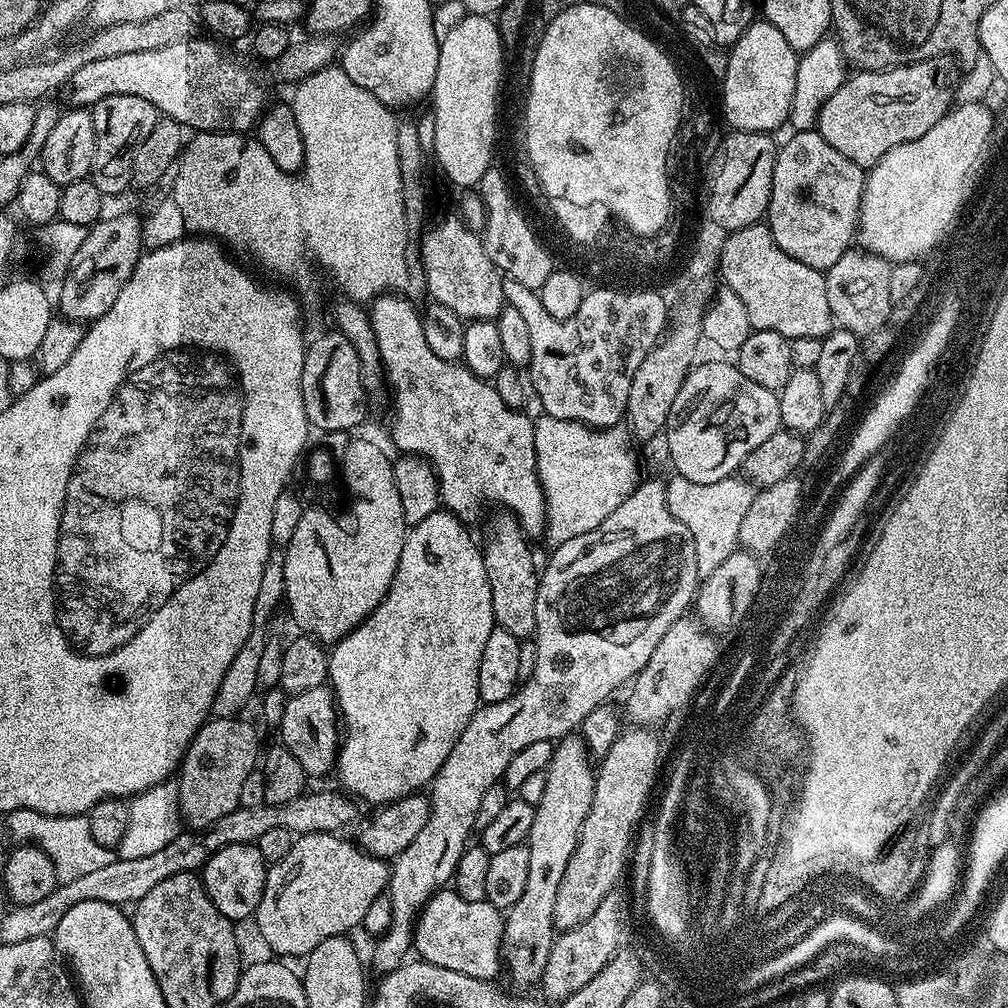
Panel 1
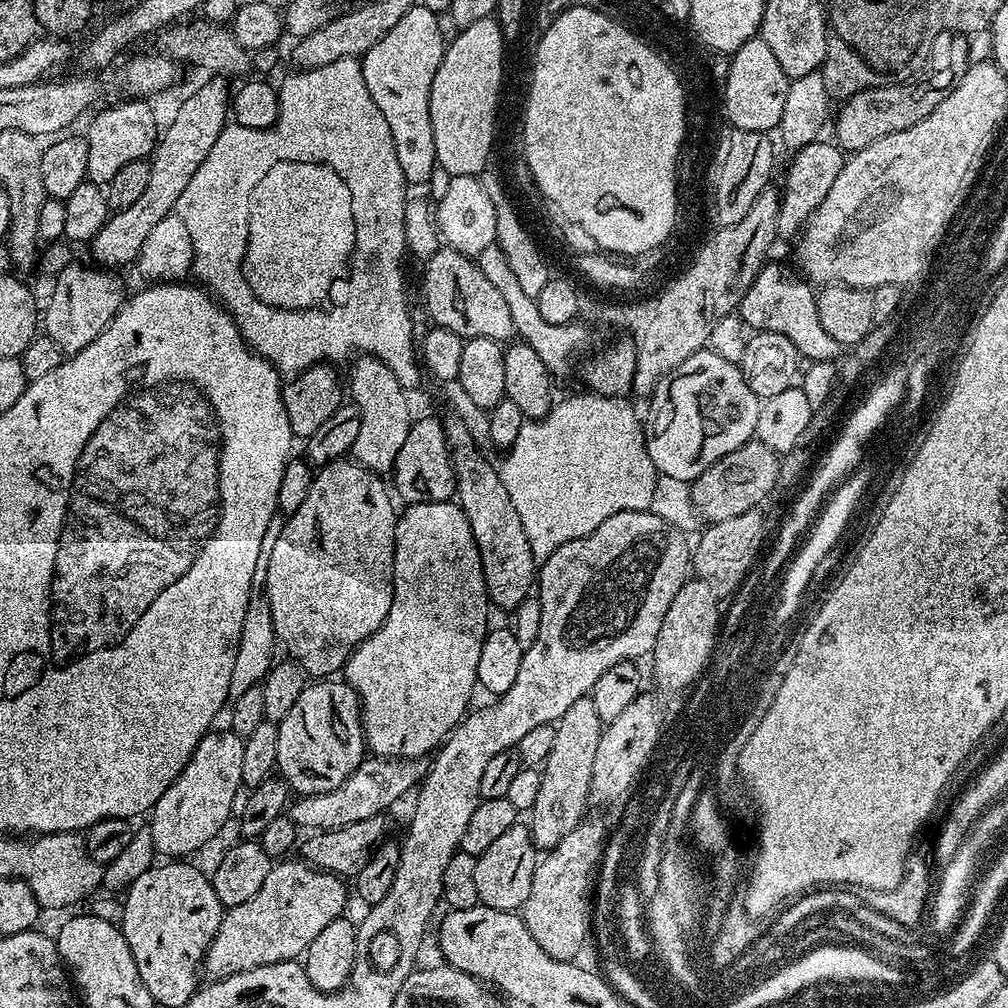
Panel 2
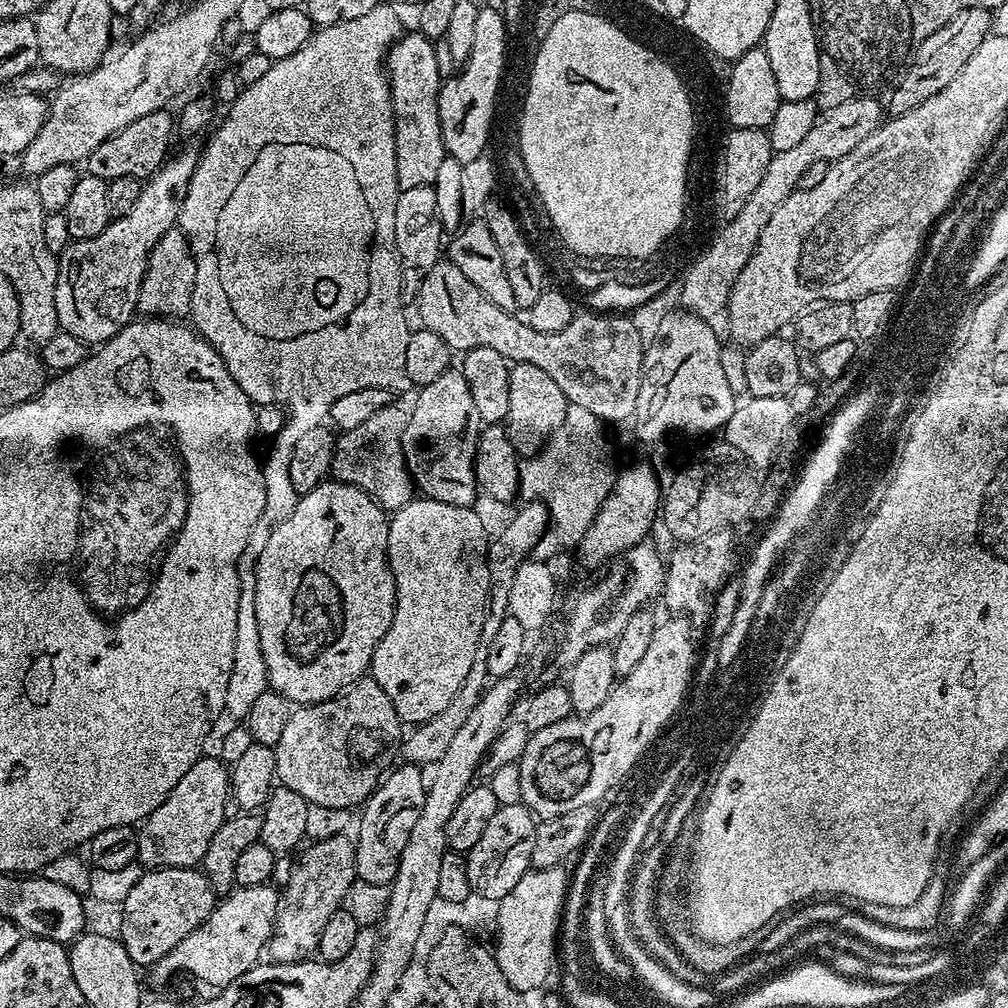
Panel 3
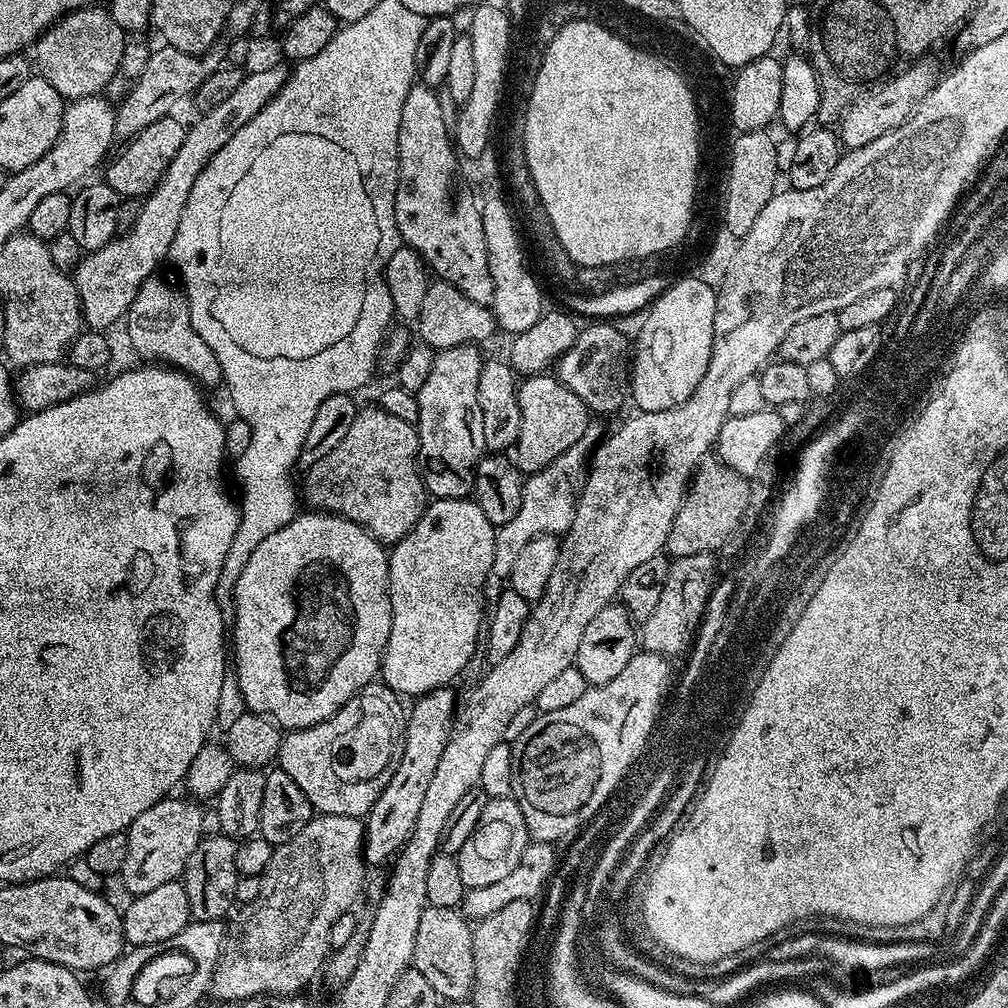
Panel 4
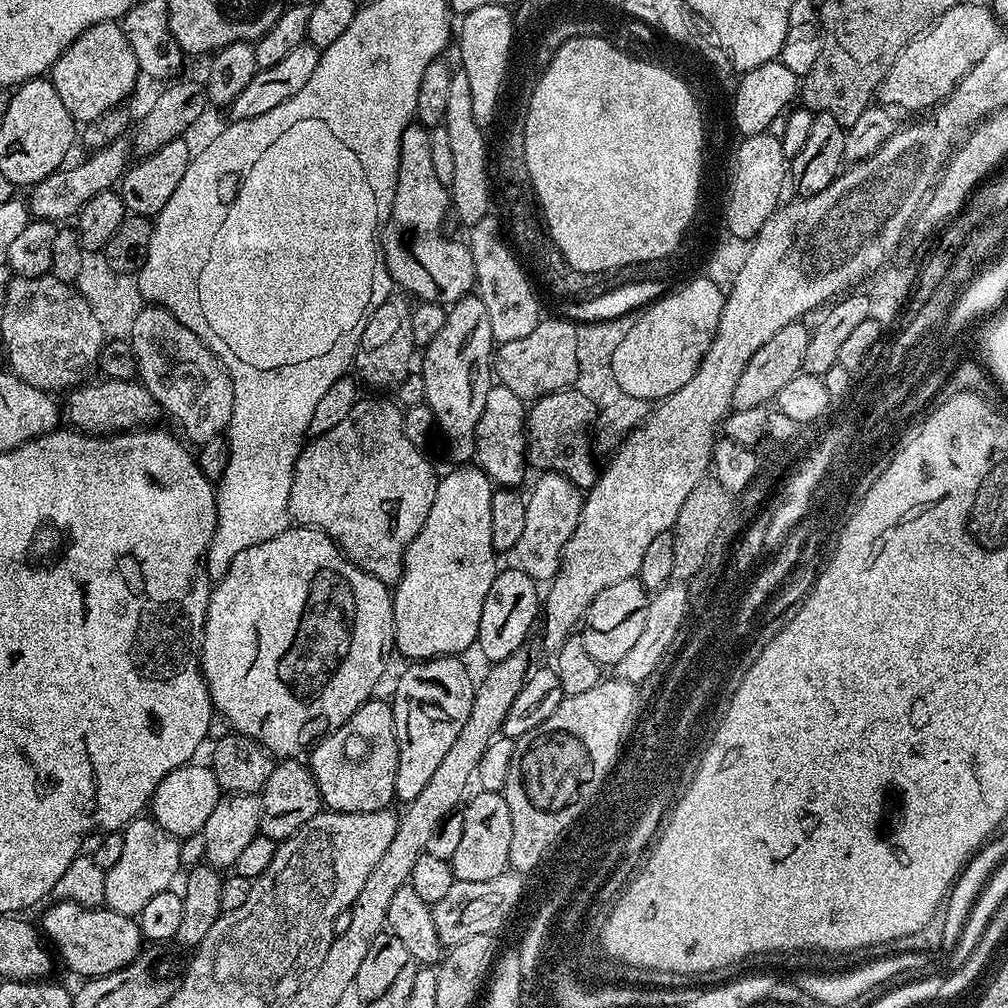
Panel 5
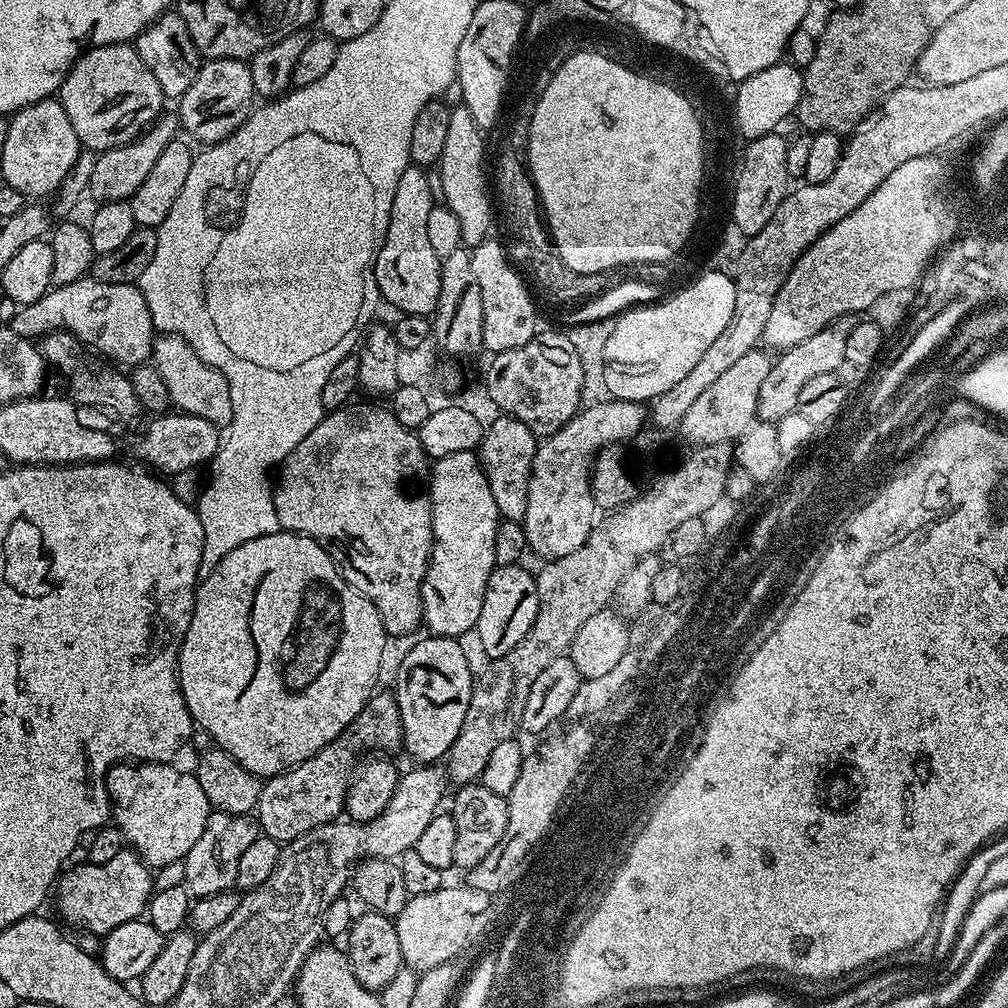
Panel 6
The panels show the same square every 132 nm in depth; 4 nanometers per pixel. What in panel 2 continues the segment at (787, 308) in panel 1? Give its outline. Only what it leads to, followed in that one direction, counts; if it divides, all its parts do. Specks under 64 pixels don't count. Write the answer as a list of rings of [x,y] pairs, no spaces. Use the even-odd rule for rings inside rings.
[[[773,262],[765,263],[760,269],[758,275],[754,278],[754,282],[750,286],[750,290],[746,290],[746,294],[740,300],[738,316],[749,329],[756,332],[775,332],[777,328],[782,334],[786,334],[786,338],[790,338],[790,342],[794,342],[794,346],[800,352],[801,357],[810,360],[831,360],[839,361],[842,356],[842,346],[838,342],[834,342],[834,338],[830,338],[830,334],[826,334],[826,330],[822,330],[822,322],[818,322],[818,314],[815,310],[808,312],[792,312],[785,318],[781,324],[776,324],[776,300],[808,300],[811,301],[814,296],[811,287],[804,288],[805,281],[803,279],[795,280],[788,272],[783,272],[778,265]]]

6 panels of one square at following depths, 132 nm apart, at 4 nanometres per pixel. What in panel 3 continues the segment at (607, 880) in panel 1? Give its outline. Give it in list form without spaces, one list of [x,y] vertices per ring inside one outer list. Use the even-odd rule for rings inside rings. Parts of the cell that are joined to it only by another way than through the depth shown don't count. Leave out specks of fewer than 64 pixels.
[[[563,867],[529,870],[520,879],[518,886],[514,886],[510,894],[499,900],[494,927],[494,955],[506,981],[520,992],[545,987],[548,975],[552,972],[552,963],[553,966],[557,963],[557,932],[560,929],[560,917],[570,877],[564,871]]]

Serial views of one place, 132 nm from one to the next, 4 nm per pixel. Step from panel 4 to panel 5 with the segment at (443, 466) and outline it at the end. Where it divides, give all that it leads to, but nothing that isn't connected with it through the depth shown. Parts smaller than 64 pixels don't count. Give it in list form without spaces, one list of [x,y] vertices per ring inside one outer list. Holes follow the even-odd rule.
[[[469,294],[447,309],[442,330],[423,349],[424,365],[418,368],[426,382],[424,403],[430,406],[438,432],[448,443],[448,452],[456,462],[468,462],[476,454],[478,418],[486,406],[486,394],[494,383],[494,341],[486,302],[478,294]]]

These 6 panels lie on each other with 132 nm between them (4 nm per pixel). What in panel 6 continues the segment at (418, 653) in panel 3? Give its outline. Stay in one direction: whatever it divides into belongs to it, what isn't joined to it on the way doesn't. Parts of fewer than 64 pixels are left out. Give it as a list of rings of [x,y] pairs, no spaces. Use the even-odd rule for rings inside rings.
[[[463,452],[462,454],[446,454],[446,458],[435,461],[430,468],[430,495],[432,497],[432,555],[428,557],[428,569],[422,582],[422,610],[424,618],[423,627],[434,636],[450,636],[464,638],[471,633],[478,622],[478,614],[482,614],[482,598],[486,598],[486,582],[490,578],[493,568],[497,567],[494,558],[494,534],[498,534],[500,525],[500,511],[494,503],[494,494],[490,494],[490,482],[486,482],[486,474],[480,469],[480,458],[476,452]]]

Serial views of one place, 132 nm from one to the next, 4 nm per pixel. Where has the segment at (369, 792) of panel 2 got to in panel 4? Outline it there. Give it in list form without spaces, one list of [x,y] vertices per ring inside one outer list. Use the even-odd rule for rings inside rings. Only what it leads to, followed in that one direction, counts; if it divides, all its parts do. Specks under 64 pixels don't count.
[[[590,422],[585,426],[578,442],[574,442],[574,446],[562,450],[562,454],[558,454],[558,458],[554,458],[554,462],[550,462],[542,470],[531,473],[525,479],[522,490],[522,506],[518,506],[518,514],[514,514],[514,518],[510,518],[510,522],[496,528],[494,562],[490,566],[488,582],[484,586],[484,595],[489,601],[496,601],[506,590],[506,581],[512,575],[514,558],[518,558],[521,550],[526,550],[526,546],[534,538],[539,536],[559,537],[570,530],[570,522],[574,522],[580,495],[584,492],[588,481],[590,457],[605,435],[606,428],[596,422]]]

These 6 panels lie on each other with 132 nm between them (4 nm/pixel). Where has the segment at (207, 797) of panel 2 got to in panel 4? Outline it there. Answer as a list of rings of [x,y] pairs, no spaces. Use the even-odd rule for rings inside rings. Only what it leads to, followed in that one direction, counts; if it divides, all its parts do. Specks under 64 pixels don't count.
[[[176,799],[158,801],[150,806],[150,810],[138,814],[138,818],[134,818],[128,827],[126,862],[122,862],[118,880],[124,883],[125,890],[132,896],[146,894],[157,886],[163,886],[165,882],[180,880],[190,854],[194,854],[194,846],[198,846],[200,837],[205,835],[204,812],[200,809],[203,807],[191,799]]]

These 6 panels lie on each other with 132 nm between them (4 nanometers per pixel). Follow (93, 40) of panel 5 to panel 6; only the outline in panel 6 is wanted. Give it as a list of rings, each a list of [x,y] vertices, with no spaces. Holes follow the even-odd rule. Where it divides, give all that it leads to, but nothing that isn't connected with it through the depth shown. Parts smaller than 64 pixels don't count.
[[[131,43],[89,47],[60,83],[58,99],[81,145],[97,154],[135,140],[160,117],[166,104],[154,74]]]

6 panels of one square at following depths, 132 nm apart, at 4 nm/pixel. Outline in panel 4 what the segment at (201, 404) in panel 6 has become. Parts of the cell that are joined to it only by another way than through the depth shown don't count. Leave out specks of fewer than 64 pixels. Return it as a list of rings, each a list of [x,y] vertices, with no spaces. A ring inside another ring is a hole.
[[[153,274],[142,282],[142,290],[138,290],[125,316],[124,327],[133,350],[146,359],[143,361],[174,367],[187,373],[203,387],[219,385],[222,380],[220,363],[210,346],[193,329],[183,287],[176,282],[171,284],[160,275]]]

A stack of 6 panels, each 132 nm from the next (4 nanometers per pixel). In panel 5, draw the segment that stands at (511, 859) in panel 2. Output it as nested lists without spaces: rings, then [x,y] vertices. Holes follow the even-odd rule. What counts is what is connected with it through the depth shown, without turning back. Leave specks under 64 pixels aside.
[[[483,790],[477,793],[472,801],[469,799],[463,805],[462,843],[454,850],[450,861],[456,879],[462,882],[490,882],[490,878],[498,878],[510,868],[510,838],[514,834],[510,806],[501,793]]]

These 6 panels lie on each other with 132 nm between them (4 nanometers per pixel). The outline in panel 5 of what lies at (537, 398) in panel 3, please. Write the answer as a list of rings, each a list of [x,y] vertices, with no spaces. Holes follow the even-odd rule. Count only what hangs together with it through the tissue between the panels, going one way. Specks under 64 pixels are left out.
[[[575,386],[563,388],[561,392],[546,394],[535,401],[526,412],[526,452],[540,470],[562,474],[581,490],[595,486],[598,464],[592,461],[594,444],[590,433],[598,408],[594,402],[580,393]]]

